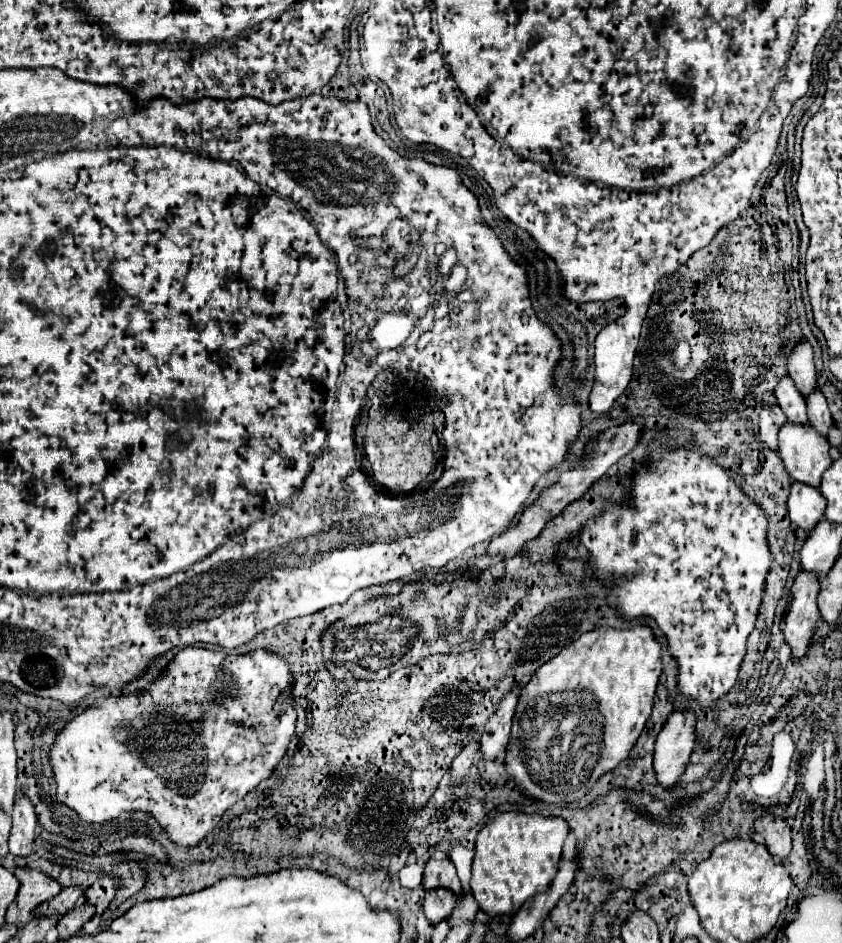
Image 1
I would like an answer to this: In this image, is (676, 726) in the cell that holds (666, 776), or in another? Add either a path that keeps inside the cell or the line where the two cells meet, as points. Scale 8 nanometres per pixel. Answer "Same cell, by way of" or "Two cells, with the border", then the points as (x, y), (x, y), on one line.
Same cell, by way of (671, 751)

